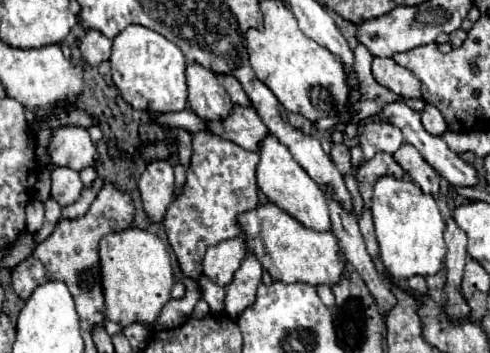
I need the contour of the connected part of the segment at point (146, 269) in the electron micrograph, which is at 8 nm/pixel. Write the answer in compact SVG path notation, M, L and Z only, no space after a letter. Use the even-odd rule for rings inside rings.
M129 227L103 237L99 257L107 319L121 327L131 323L151 325L159 317L163 305L171 299L171 287L175 283L165 243L149 231Z

